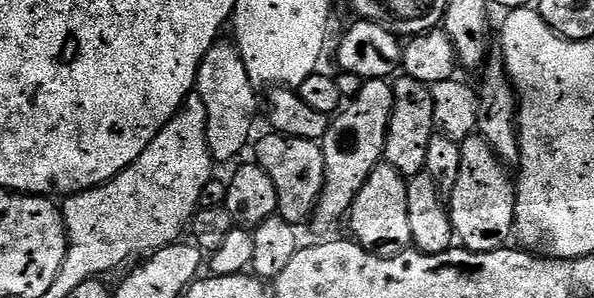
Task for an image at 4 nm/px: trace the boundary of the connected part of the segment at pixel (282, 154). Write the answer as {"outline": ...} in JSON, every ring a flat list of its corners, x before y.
{"outline":[[268,133,257,145,254,159,270,177,270,181,274,181,280,206,278,215,293,225,307,224,324,188,323,146,310,139,290,139,287,135]]}

